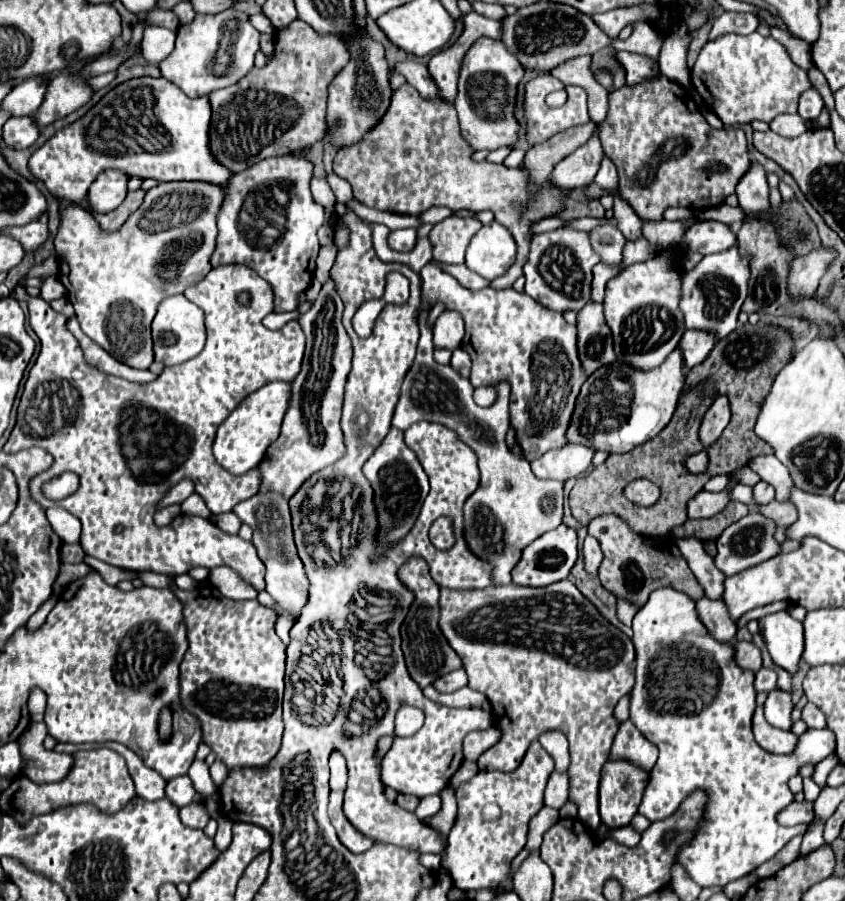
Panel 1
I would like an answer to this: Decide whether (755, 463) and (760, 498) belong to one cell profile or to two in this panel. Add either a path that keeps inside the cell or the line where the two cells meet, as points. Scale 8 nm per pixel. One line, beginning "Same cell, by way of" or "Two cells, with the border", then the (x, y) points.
Two cells, with the border (761, 479), (764, 479), (766, 482), (768, 482), (768, 484), (774, 485), (775, 500)

